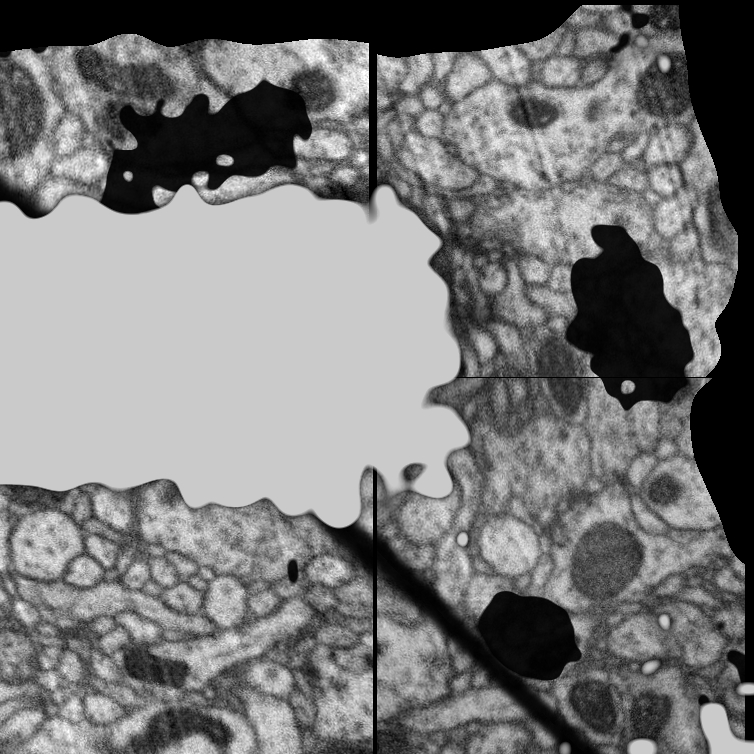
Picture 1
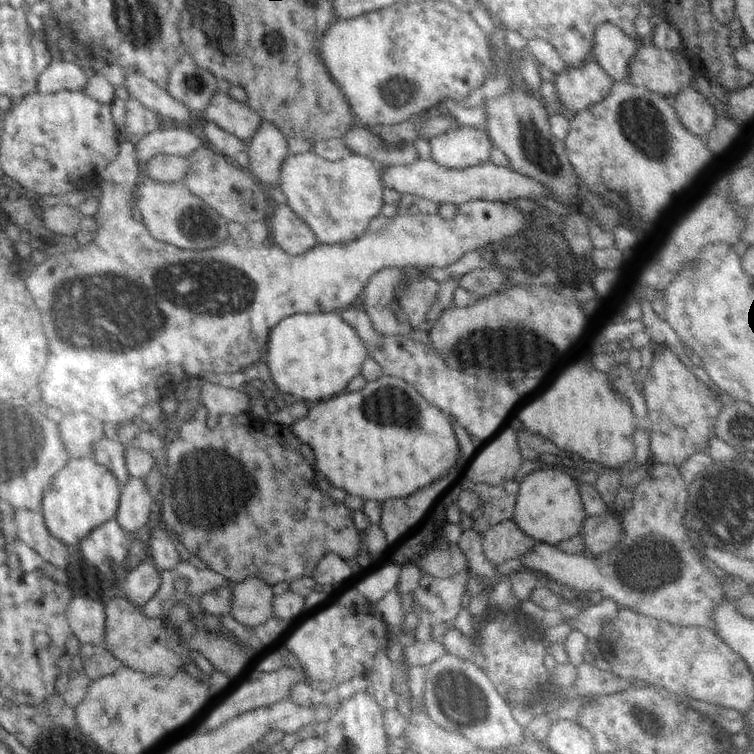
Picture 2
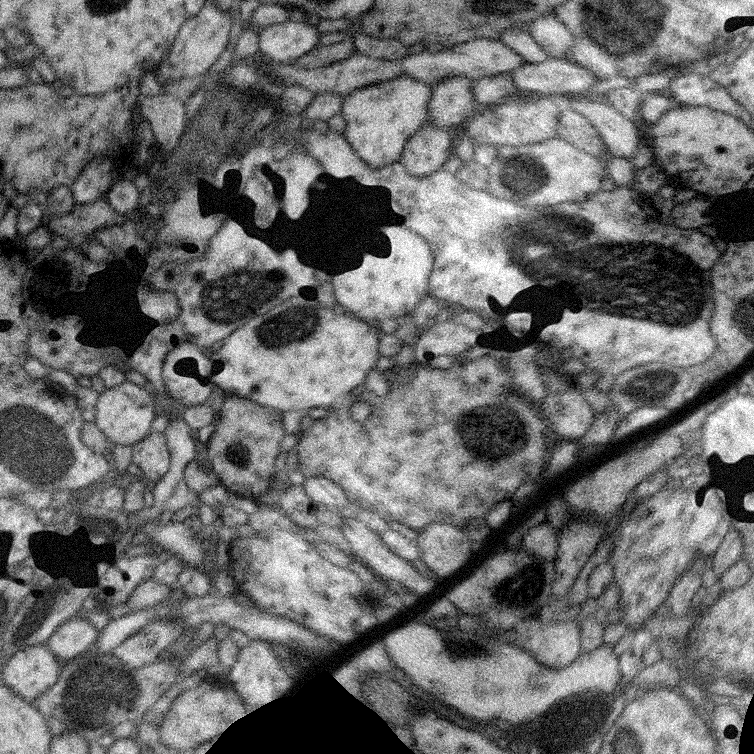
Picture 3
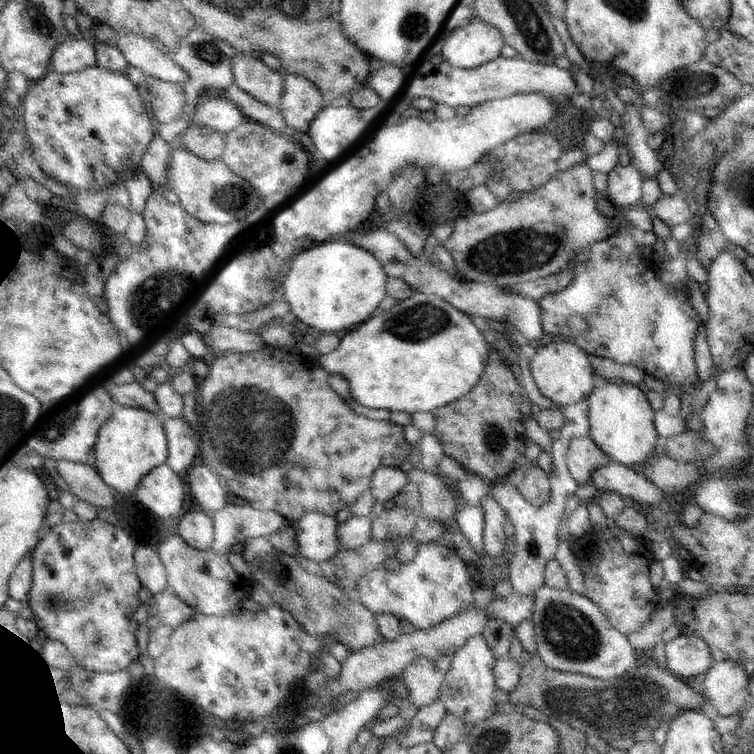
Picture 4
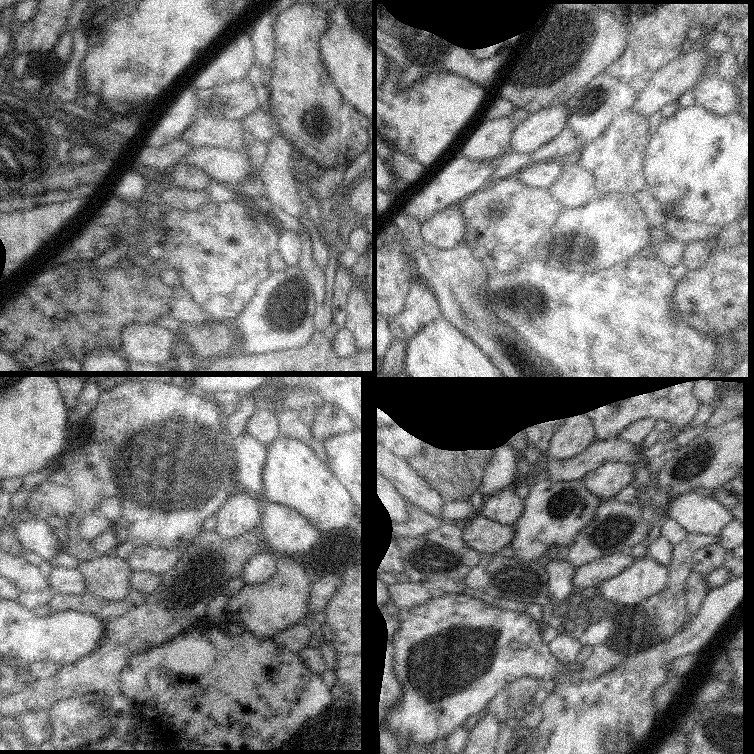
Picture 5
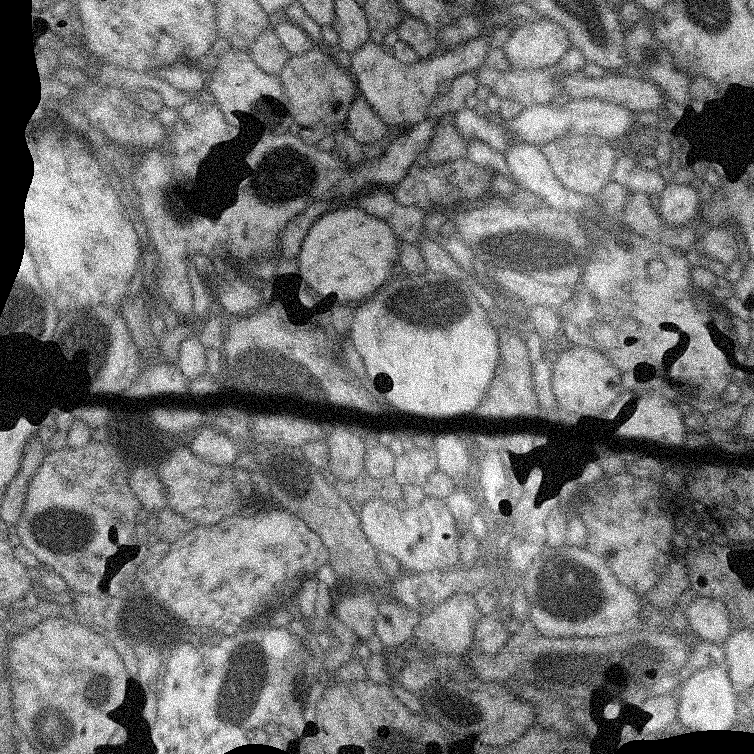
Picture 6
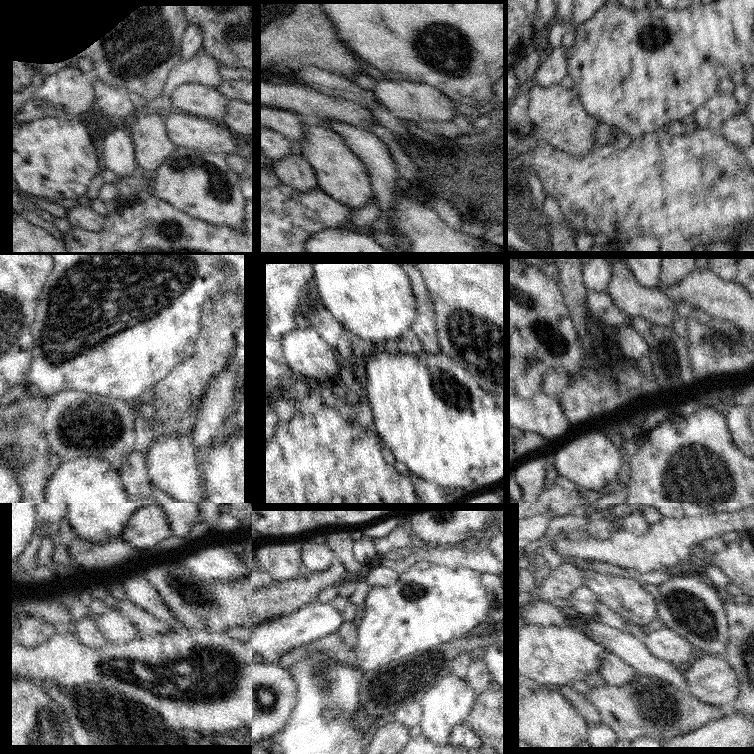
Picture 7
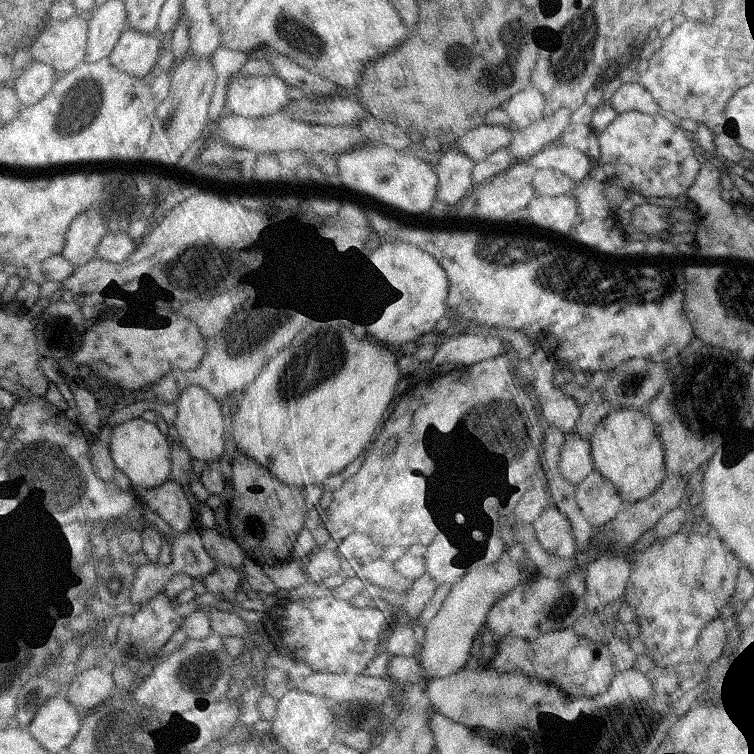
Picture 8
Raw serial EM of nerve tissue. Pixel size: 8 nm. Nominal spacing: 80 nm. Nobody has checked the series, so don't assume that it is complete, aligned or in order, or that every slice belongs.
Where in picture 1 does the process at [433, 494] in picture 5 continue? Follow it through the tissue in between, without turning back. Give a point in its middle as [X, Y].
[590, 43]

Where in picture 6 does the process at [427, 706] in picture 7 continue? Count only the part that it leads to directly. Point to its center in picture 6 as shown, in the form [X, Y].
[450, 630]

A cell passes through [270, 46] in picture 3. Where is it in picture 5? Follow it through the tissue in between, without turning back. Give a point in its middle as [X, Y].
[698, 514]

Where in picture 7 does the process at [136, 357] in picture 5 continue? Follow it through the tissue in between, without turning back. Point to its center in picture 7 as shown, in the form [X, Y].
[668, 646]

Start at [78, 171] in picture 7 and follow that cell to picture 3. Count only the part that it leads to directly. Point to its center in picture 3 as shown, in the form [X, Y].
[706, 152]

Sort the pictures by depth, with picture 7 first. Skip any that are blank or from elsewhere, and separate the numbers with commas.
7, 1, 3, 8, 2, 4, 6, 5

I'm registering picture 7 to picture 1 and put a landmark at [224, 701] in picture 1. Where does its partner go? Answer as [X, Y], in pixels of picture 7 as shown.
[272, 658]

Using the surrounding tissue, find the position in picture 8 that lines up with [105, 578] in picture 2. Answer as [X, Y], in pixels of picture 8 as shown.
[594, 532]

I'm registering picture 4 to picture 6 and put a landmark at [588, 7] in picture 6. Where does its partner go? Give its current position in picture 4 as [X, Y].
[519, 1]

